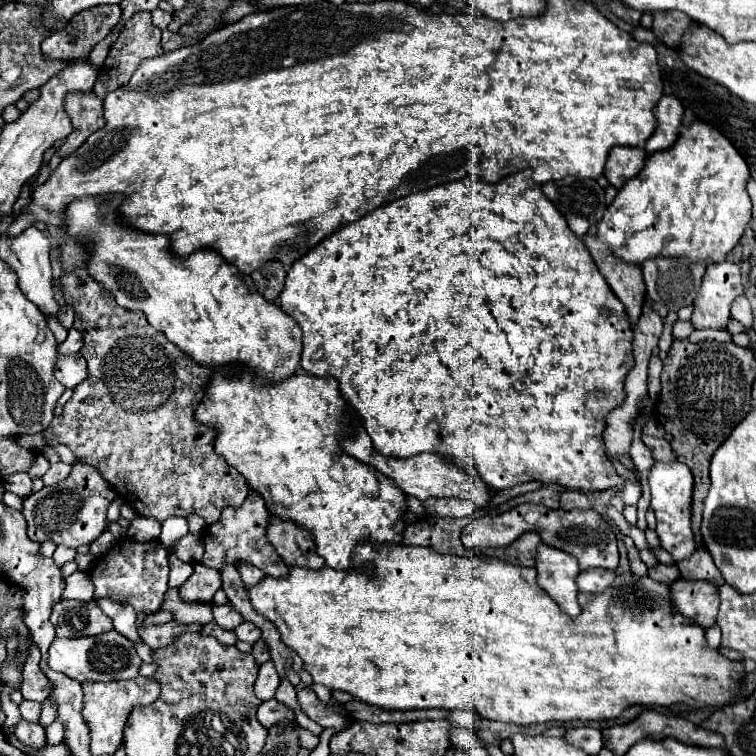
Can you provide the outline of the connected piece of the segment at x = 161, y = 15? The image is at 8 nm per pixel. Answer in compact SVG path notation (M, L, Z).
M152 10L150 14L152 14L152 22L154 22L154 26L156 26L156 28L160 28L160 30L166 30L166 28L168 28L168 24L172 22L172 14L168 14L168 12Z

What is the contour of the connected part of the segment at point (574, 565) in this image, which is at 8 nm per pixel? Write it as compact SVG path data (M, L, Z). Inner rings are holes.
M544 544L538 546L538 584L550 592L554 602L560 604L560 608L570 616L576 618L580 616L582 608L578 604L578 560L574 556L556 550L556 548L546 548Z

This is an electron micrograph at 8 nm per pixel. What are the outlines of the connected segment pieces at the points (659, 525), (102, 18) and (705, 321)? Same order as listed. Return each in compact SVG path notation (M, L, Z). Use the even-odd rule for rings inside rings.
M674 460L670 464L666 462L654 462L648 474L648 484L652 492L652 510L656 512L656 534L660 538L660 544L664 550L668 550L676 560L688 558L694 550L694 536L690 528L690 504L692 504L692 472L686 464Z
M100 4L78 12L66 28L50 34L42 42L44 58L52 60L76 60L86 58L90 50L106 38L106 34L118 24L122 10L118 4Z
M732 262L708 264L700 292L694 300L692 326L696 330L726 330L732 302L744 294L740 266Z

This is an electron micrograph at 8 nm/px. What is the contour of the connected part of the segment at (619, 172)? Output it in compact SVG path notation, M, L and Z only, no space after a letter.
M616 146L610 150L606 162L606 178L614 188L622 188L622 184L634 178L644 168L646 152L644 148L630 148L630 146Z

